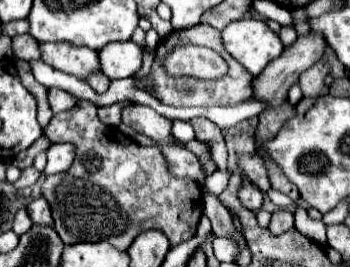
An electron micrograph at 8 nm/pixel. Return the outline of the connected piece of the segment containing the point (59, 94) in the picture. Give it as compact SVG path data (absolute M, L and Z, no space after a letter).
M48 88L48 102L54 114L64 112L64 110L72 110L78 104L78 98L66 90L60 88Z

